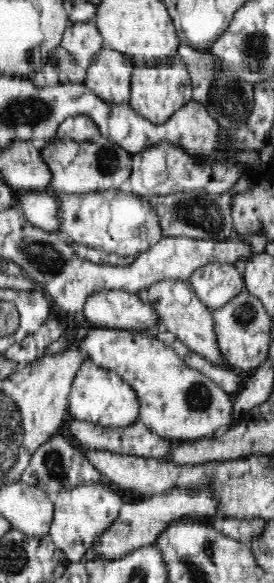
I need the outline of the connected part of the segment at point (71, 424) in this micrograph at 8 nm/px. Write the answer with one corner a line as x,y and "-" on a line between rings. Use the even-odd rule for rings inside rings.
68,418
65,423
67,432
71,438
78,441
87,449
100,449
100,451
113,452
116,454
140,456
146,458
162,458
169,451
171,440
153,433
139,418
131,425
125,427
103,427
100,424

